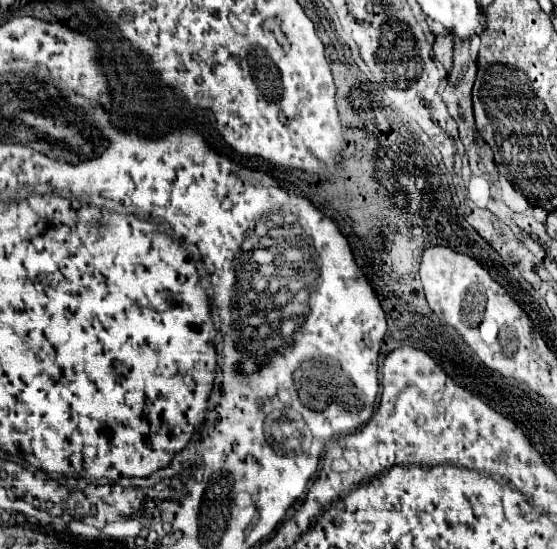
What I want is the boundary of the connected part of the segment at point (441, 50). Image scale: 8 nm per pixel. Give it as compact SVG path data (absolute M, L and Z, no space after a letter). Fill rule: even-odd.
M438 33L434 43L434 57L444 65L446 71L452 69L452 51L454 51L454 39L448 33Z

